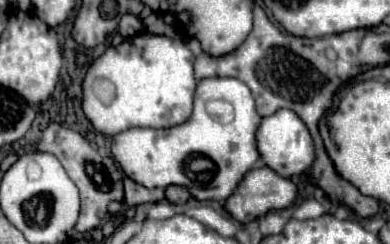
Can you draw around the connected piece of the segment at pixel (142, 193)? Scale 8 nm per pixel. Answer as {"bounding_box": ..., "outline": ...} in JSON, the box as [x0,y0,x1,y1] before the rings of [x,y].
{"bounding_box":[124,178,164,206],"outline":[[[124,178],[124,202],[130,206],[130,204],[144,204],[144,202],[152,202],[150,200],[150,196],[154,196],[154,198],[158,198],[160,196],[160,200],[164,198],[164,190],[148,190],[146,186],[140,186],[140,184],[136,184],[136,182],[132,182],[130,178]]]}

